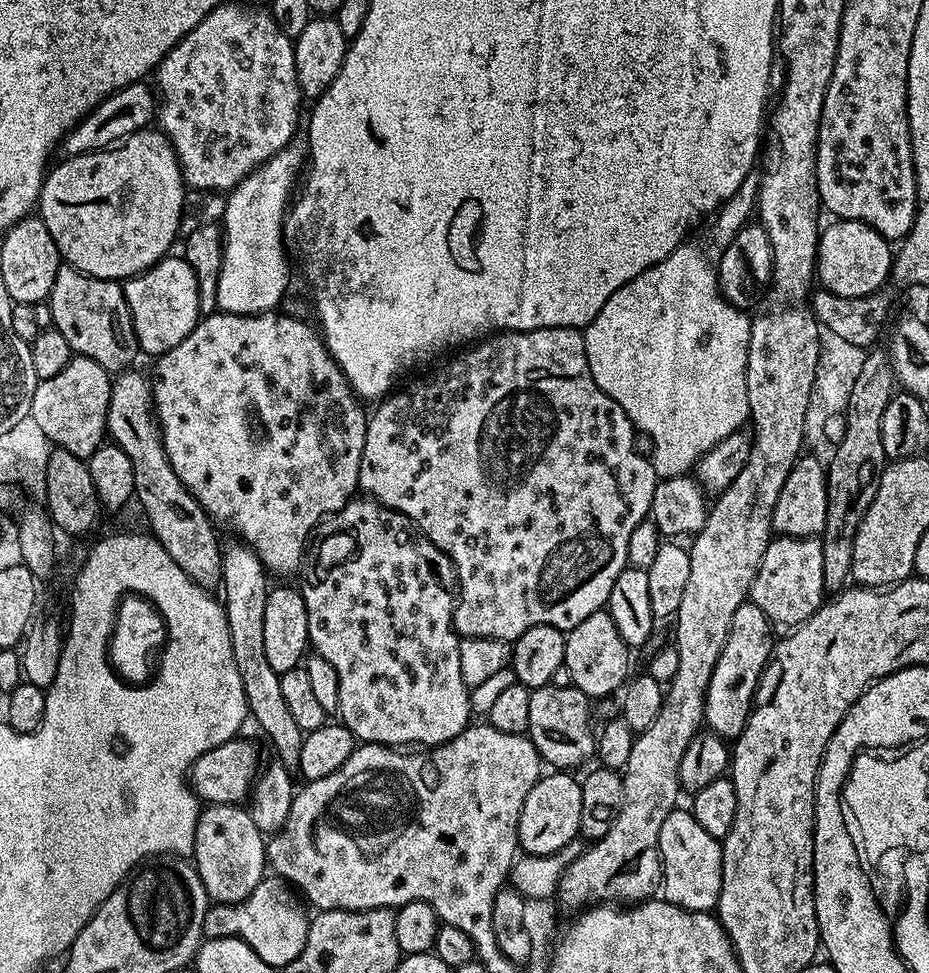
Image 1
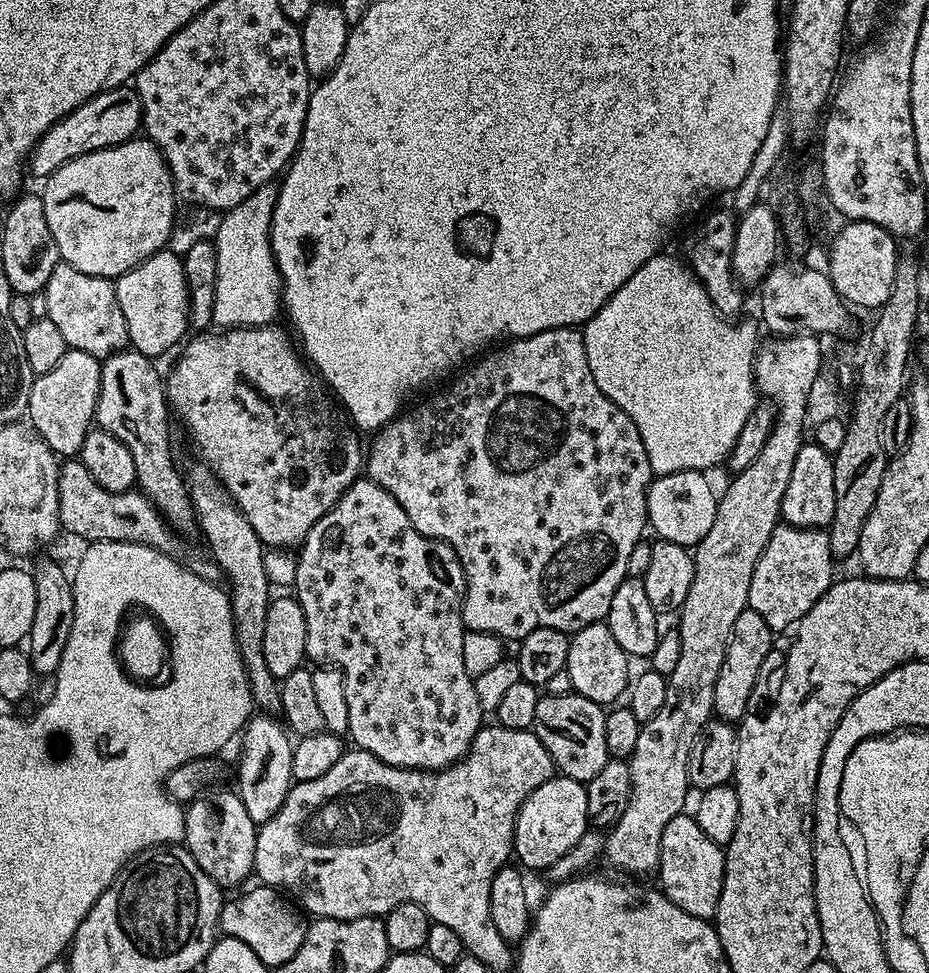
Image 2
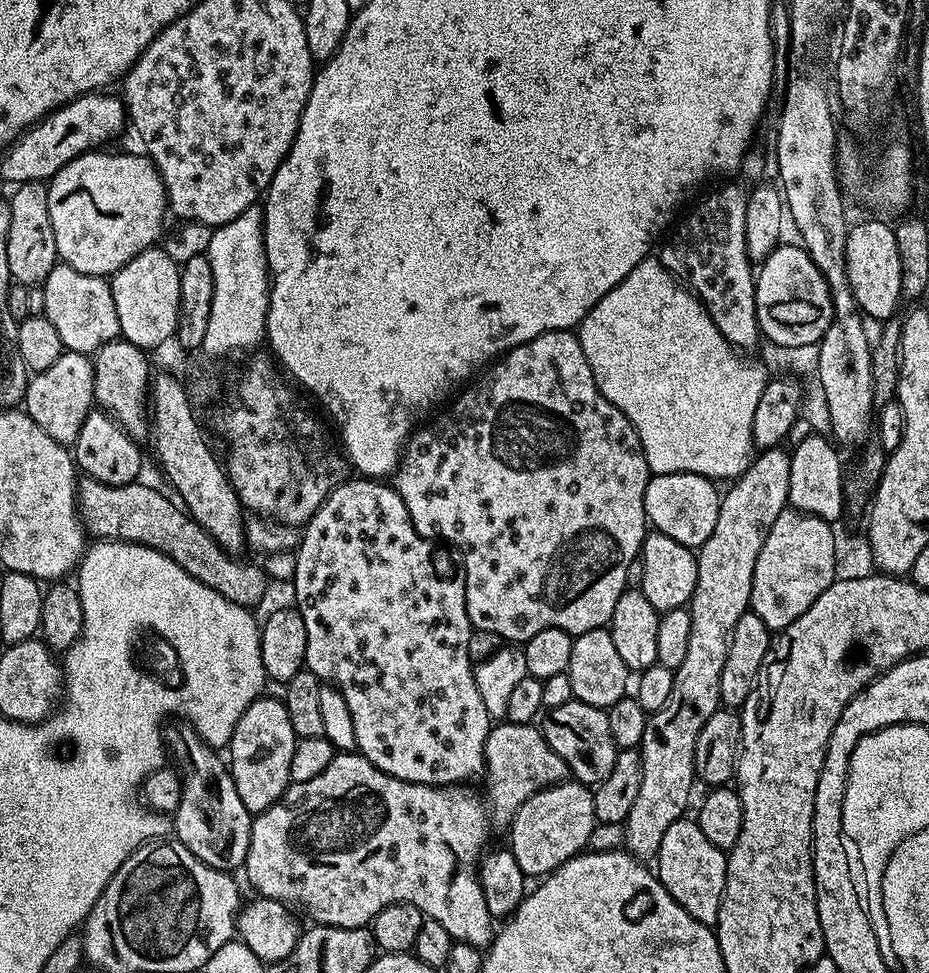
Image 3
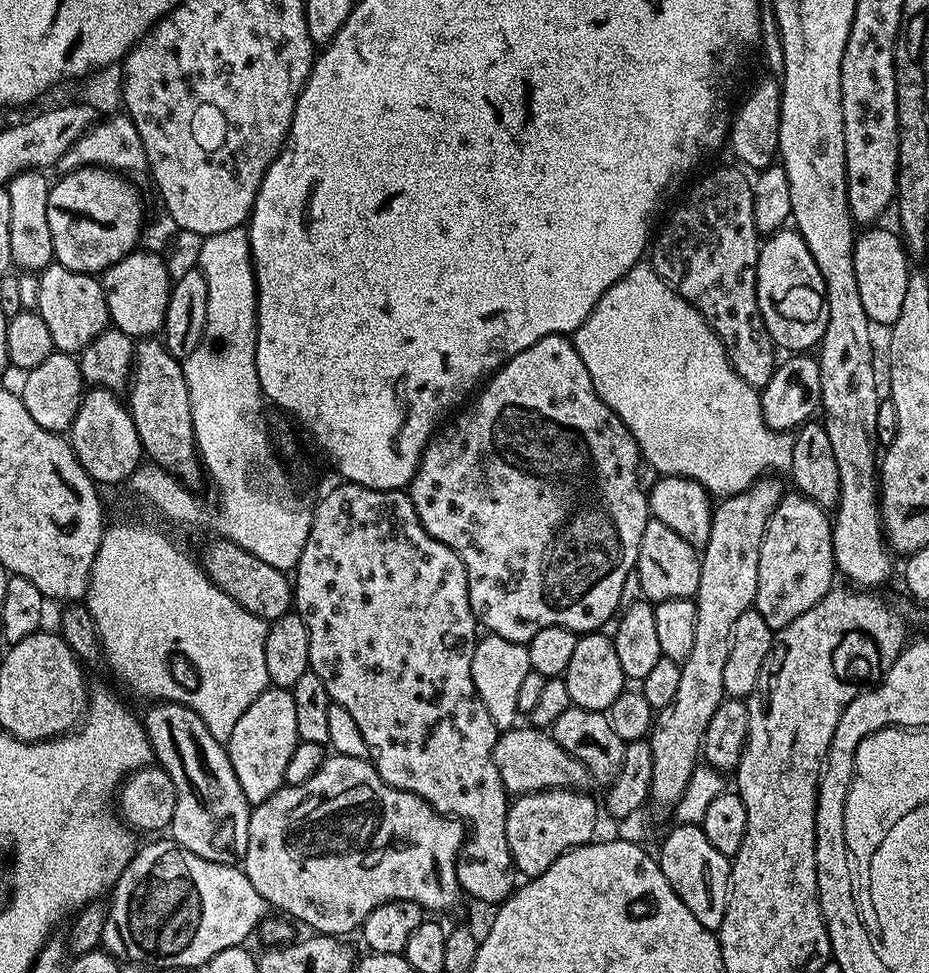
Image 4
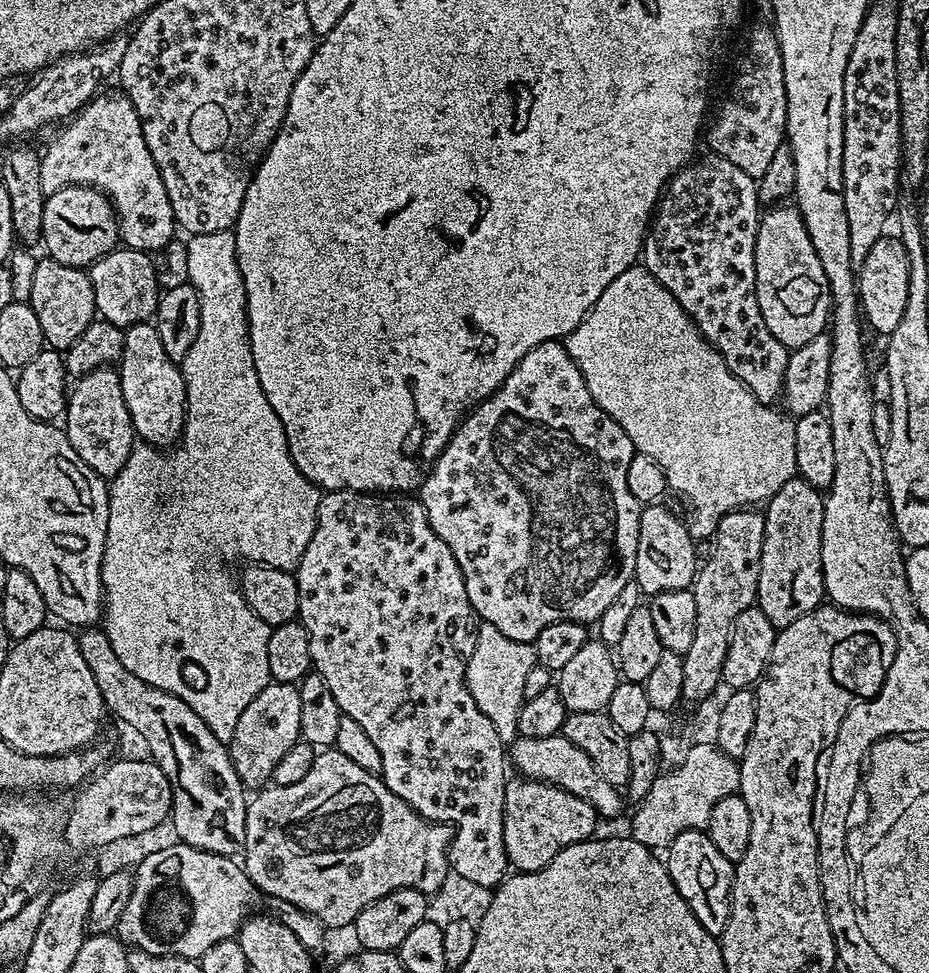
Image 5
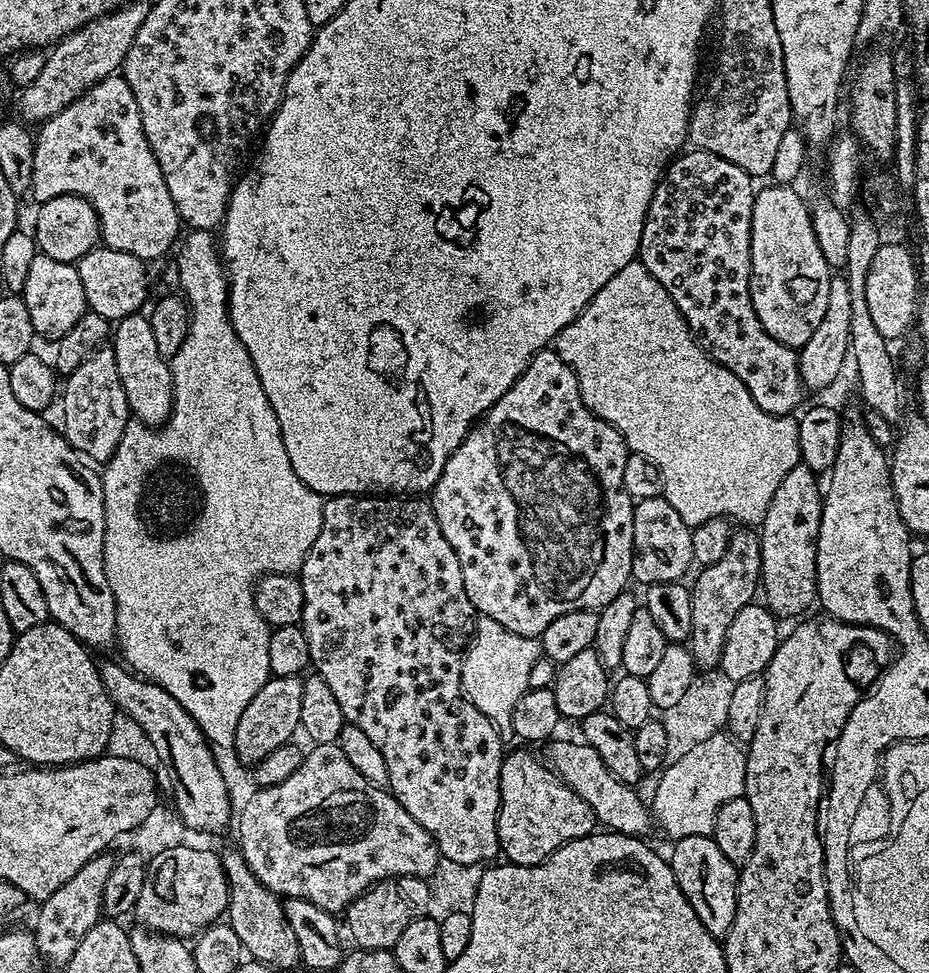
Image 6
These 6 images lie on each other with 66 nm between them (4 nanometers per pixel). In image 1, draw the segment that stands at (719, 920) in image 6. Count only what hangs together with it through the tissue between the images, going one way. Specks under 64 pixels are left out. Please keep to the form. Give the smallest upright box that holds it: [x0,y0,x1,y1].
[660,811,722,912]

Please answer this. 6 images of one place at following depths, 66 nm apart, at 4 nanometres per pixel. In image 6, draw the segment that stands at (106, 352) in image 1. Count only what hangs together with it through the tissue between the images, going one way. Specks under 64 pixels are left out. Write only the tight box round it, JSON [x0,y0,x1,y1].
[22,254,89,342]

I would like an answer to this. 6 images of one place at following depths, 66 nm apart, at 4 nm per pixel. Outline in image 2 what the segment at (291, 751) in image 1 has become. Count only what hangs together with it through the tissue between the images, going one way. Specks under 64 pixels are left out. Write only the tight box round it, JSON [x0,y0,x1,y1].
[186,462,280,714]

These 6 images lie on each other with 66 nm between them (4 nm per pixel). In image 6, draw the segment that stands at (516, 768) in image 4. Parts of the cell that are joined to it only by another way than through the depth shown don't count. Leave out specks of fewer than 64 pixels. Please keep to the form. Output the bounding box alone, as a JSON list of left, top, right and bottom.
[547,739,654,837]

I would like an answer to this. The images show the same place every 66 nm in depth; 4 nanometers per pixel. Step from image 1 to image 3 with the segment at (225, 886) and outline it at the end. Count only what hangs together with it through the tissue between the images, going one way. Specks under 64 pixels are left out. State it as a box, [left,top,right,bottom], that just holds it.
[162,722,254,873]

